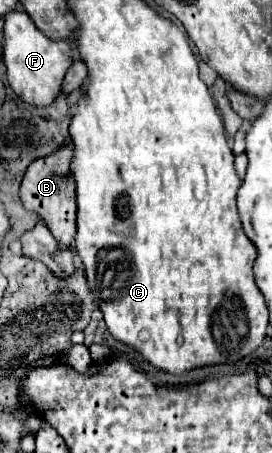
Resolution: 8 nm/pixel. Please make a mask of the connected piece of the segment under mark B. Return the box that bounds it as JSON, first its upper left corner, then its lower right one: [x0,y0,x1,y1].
[21,146,77,248]

